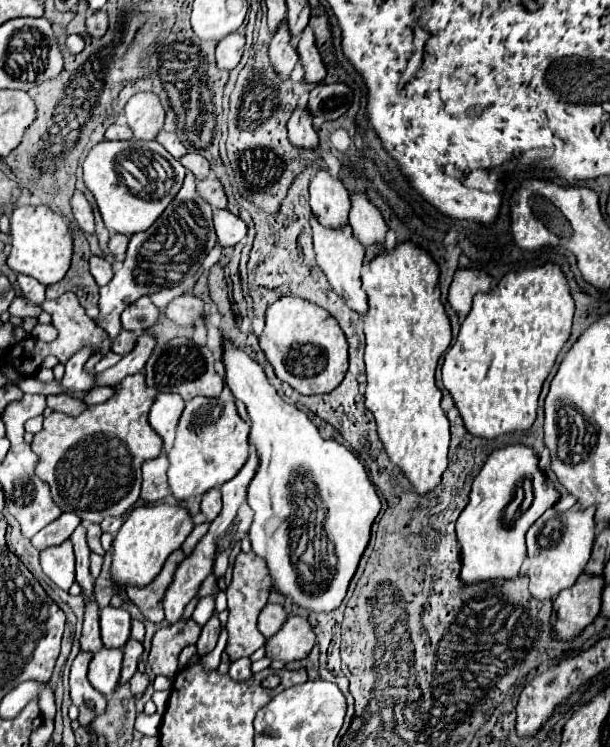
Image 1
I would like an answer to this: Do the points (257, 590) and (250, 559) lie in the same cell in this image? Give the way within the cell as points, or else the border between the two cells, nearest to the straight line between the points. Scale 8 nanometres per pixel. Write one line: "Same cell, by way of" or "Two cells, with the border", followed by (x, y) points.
Same cell, by way of (253, 574)

